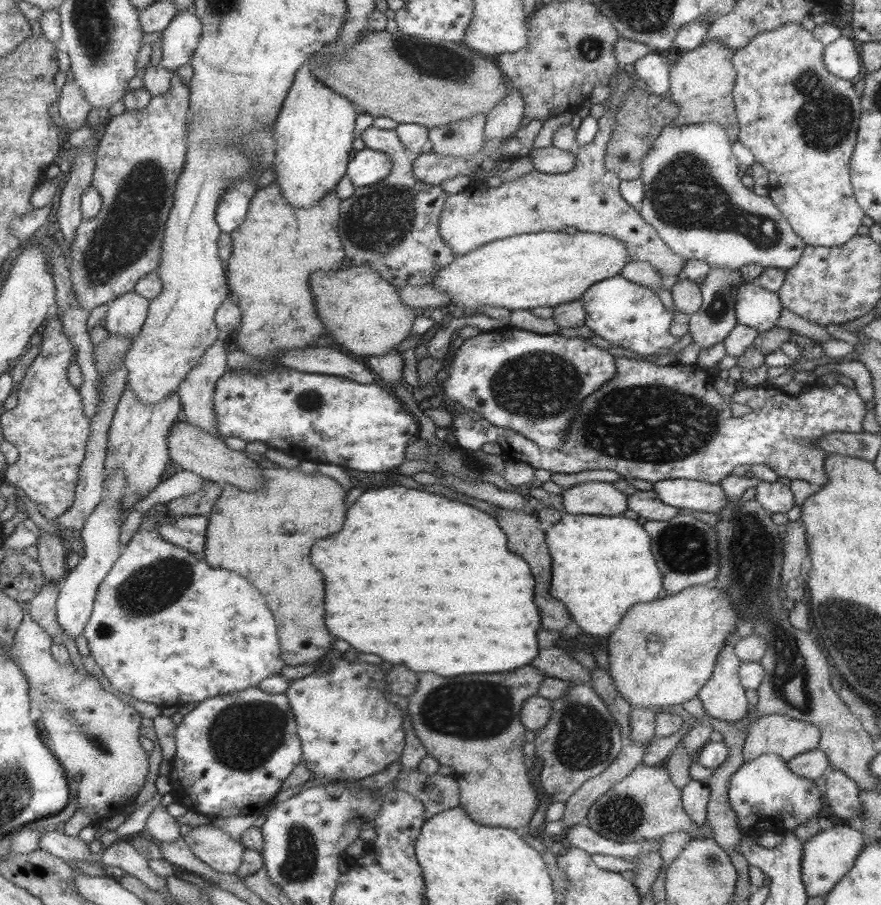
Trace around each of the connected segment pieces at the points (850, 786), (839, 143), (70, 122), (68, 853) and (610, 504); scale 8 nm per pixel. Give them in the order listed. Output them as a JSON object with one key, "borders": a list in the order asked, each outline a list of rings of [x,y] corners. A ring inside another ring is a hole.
{"borders":[[[[832,768],[825,774],[822,793],[825,795],[825,804],[829,806],[829,810],[842,819],[860,817],[864,813],[864,808],[861,807],[861,788],[858,784],[837,769]]],[[[796,22],[784,24],[775,30],[766,30],[754,36],[750,43],[743,48],[736,49],[731,56],[731,65],[736,74],[736,84],[732,88],[732,101],[735,103],[736,117],[739,119],[739,133],[735,133],[735,139],[749,148],[755,162],[759,162],[768,172],[767,197],[776,206],[780,214],[788,220],[789,227],[804,241],[804,246],[823,246],[824,248],[839,247],[855,237],[857,228],[861,226],[861,218],[865,216],[860,205],[856,202],[855,192],[852,190],[852,182],[849,182],[849,156],[852,156],[855,146],[855,134],[857,122],[859,122],[859,96],[855,94],[851,81],[837,78],[829,74],[824,65],[824,43],[817,39],[811,31],[807,31]]],[[[75,80],[62,87],[58,110],[65,123],[65,131],[75,131],[87,124],[92,103],[86,97],[83,87]]],[[[61,828],[45,831],[40,836],[41,850],[50,852],[67,862],[73,861],[98,861],[98,855],[92,854],[88,844],[77,836],[69,836]]],[[[609,482],[578,483],[563,489],[560,497],[565,514],[621,515],[628,506],[627,495]]]]}

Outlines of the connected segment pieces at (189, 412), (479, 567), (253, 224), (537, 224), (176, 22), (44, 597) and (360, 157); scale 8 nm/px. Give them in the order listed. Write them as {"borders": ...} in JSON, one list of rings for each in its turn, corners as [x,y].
{"borders":[[[[219,339],[205,351],[199,364],[191,369],[191,372],[189,372],[178,388],[186,420],[203,430],[209,431],[211,434],[218,434],[216,414],[213,408],[213,395],[215,394],[218,380],[228,371],[228,366],[225,341]]],[[[402,485],[364,490],[351,504],[349,514],[345,516],[345,530],[341,530],[341,534],[331,534],[329,538],[313,546],[313,566],[317,566],[321,574],[325,574],[325,622],[329,622],[329,630],[333,630],[333,636],[345,640],[351,648],[365,654],[375,654],[393,666],[403,664],[413,672],[433,672],[447,678],[477,672],[505,672],[530,665],[539,649],[539,644],[535,644],[539,612],[533,604],[533,576],[529,572],[529,566],[519,560],[519,556],[509,554],[507,544],[507,535],[500,529],[495,518],[471,505]]],[[[277,183],[259,189],[250,206],[247,220],[236,232],[231,232],[234,242],[233,255],[227,262],[230,290],[239,296],[239,306],[243,310],[243,326],[239,332],[237,349],[251,354],[258,360],[272,362],[277,352],[293,348],[315,348],[331,346],[331,338],[321,328],[315,316],[307,276],[313,270],[339,270],[343,268],[344,248],[339,235],[339,198],[334,192],[326,194],[311,208],[299,209],[285,202],[285,196]]],[[[621,72],[616,77],[616,87],[611,91],[611,96],[605,102],[608,109],[605,118],[598,121],[598,129],[595,136],[583,146],[580,146],[574,155],[573,166],[567,171],[559,174],[543,174],[535,170],[518,177],[515,180],[505,182],[502,180],[497,187],[488,187],[482,180],[471,179],[470,183],[458,194],[448,194],[444,204],[444,210],[440,214],[439,235],[451,248],[453,255],[465,255],[490,242],[512,237],[513,235],[524,235],[531,233],[562,232],[565,227],[573,227],[581,233],[605,234],[611,238],[620,239],[628,248],[630,262],[641,262],[651,265],[661,276],[677,276],[682,278],[684,260],[672,253],[664,244],[664,241],[656,234],[655,228],[649,226],[641,218],[636,208],[629,206],[623,196],[620,195],[620,179],[616,174],[604,166],[604,154],[607,150],[607,142],[611,138],[612,130],[616,122],[613,120],[616,106],[622,96],[633,87],[631,77]]],[[[195,12],[177,13],[162,37],[162,65],[171,72],[192,62],[204,31],[203,21]]],[[[63,579],[46,583],[44,589],[31,602],[26,603],[31,616],[52,635],[55,642],[60,642],[61,639],[68,636],[59,622],[57,610],[58,598],[63,583]]],[[[364,148],[349,161],[346,175],[354,187],[365,187],[380,182],[391,170],[392,162],[388,155]]]]}

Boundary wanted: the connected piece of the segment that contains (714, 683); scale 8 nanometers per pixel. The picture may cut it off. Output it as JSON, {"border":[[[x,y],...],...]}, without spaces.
{"border":[[[729,639],[715,658],[712,677],[696,694],[703,704],[706,717],[722,721],[739,721],[747,712],[747,700],[740,683],[740,659],[733,654]]]}

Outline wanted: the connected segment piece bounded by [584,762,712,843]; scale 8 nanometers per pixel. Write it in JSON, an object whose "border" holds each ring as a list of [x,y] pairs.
{"border":[[[642,762],[623,780],[599,795],[595,804],[591,804],[584,824],[603,838],[619,843],[653,841],[669,832],[687,832],[690,838],[711,838],[712,834],[706,824],[698,827],[685,815],[680,790],[671,782],[666,769],[662,765],[648,766]]]}

